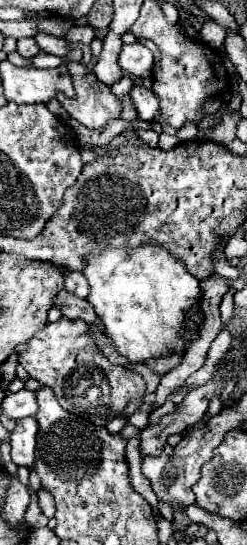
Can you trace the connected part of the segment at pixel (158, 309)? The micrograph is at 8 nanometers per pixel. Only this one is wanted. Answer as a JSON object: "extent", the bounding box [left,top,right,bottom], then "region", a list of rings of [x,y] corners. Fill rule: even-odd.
{"extent":[83,243,201,363],"region":[[[145,243],[135,247],[135,253],[131,249],[119,247],[101,253],[89,253],[85,255],[83,275],[87,277],[91,289],[87,301],[99,315],[105,335],[111,339],[115,349],[131,363],[143,363],[145,359],[167,355],[169,349],[183,349],[181,329],[185,325],[185,311],[201,299],[201,289],[199,281],[187,271],[185,263],[171,255],[165,247],[159,247],[157,243]]]}

